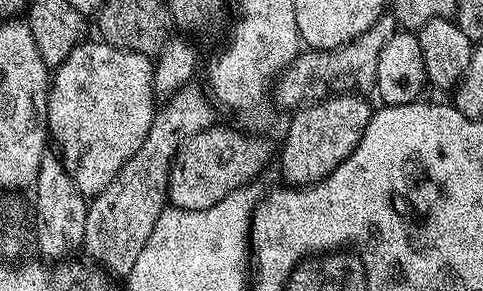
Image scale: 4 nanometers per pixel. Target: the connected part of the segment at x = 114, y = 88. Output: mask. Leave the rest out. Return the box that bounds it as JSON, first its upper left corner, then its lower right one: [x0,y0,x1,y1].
[49,42,155,198]

